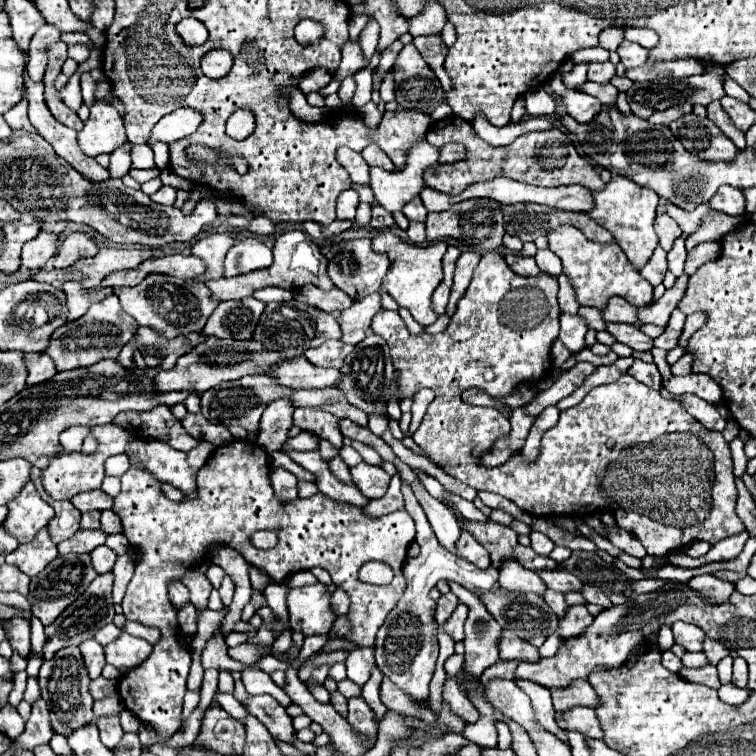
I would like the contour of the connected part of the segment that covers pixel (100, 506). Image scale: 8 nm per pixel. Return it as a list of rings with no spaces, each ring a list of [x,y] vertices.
[[[102,489],[88,491],[88,493],[78,493],[72,497],[72,505],[78,507],[78,511],[104,511],[112,509],[112,497],[106,495]]]

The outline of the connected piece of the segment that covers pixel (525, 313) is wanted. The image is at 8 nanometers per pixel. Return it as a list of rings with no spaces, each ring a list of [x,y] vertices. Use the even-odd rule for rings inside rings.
[[[488,251],[482,255],[478,267],[474,269],[470,287],[466,289],[464,297],[458,301],[458,311],[452,315],[452,321],[446,331],[438,335],[428,335],[428,333],[412,335],[396,311],[382,309],[376,313],[376,317],[372,319],[372,331],[382,339],[386,339],[386,343],[390,345],[394,371],[398,373],[396,381],[398,401],[404,399],[404,395],[416,395],[418,389],[424,387],[432,389],[436,395],[434,401],[428,405],[424,421],[418,427],[418,431],[412,435],[412,439],[430,455],[434,463],[440,463],[442,469],[448,475],[456,477],[458,481],[474,487],[476,491],[492,491],[502,497],[508,497],[522,511],[534,517],[546,517],[546,515],[584,515],[600,511],[600,507],[608,507],[608,495],[604,495],[604,487],[600,487],[600,483],[604,483],[608,467],[612,467],[612,463],[616,463],[616,459],[620,459],[620,455],[628,451],[628,447],[644,447],[644,443],[652,443],[652,439],[668,439],[668,435],[696,435],[696,439],[704,439],[704,447],[712,451],[712,491],[708,491],[708,495],[712,495],[712,511],[700,505],[680,505],[678,497],[682,497],[682,481],[666,479],[666,491],[664,495],[660,495],[660,501],[664,501],[664,523],[676,523],[676,527],[664,527],[664,523],[656,523],[656,519],[620,519],[618,525],[626,531],[632,531],[640,539],[648,555],[654,557],[666,557],[674,551],[682,551],[694,541],[706,541],[714,545],[726,537],[742,533],[744,523],[738,519],[734,511],[736,485],[732,473],[732,455],[722,433],[702,427],[692,415],[686,413],[686,409],[676,399],[664,399],[658,391],[642,385],[628,373],[614,383],[594,387],[580,405],[562,411],[556,427],[544,433],[542,449],[534,463],[524,463],[522,455],[516,453],[508,463],[500,467],[488,469],[480,465],[480,459],[490,451],[494,441],[510,433],[510,421],[494,407],[466,405],[462,401],[462,393],[466,389],[476,387],[490,393],[496,401],[502,401],[520,383],[536,383],[550,373],[552,369],[550,349],[560,329],[560,309],[556,293],[558,293],[556,277],[548,273],[538,273],[536,277],[516,275],[506,265],[504,257],[498,251]]]

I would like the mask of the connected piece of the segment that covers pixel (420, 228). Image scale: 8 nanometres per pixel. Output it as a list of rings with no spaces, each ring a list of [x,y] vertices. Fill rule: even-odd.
[[[412,221],[410,227],[408,227],[408,237],[414,243],[424,243],[426,241],[426,227],[424,227],[424,223]]]

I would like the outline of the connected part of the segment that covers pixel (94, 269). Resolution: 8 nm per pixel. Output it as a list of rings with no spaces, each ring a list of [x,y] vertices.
[[[100,247],[96,257],[80,259],[72,267],[66,269],[42,269],[36,275],[32,275],[34,281],[44,281],[60,289],[64,281],[78,281],[84,289],[96,289],[100,281],[122,269],[134,269],[142,261],[150,259],[154,255],[152,249],[114,249],[114,247]]]

